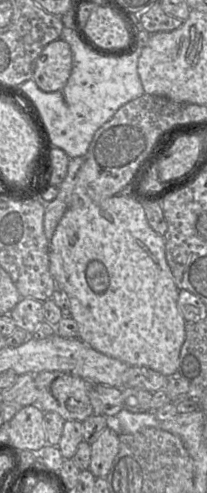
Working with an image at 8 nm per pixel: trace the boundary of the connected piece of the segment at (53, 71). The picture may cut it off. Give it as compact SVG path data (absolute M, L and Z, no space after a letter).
M59 38L47 44L37 57L32 79L43 92L56 92L67 84L72 67L70 46Z

